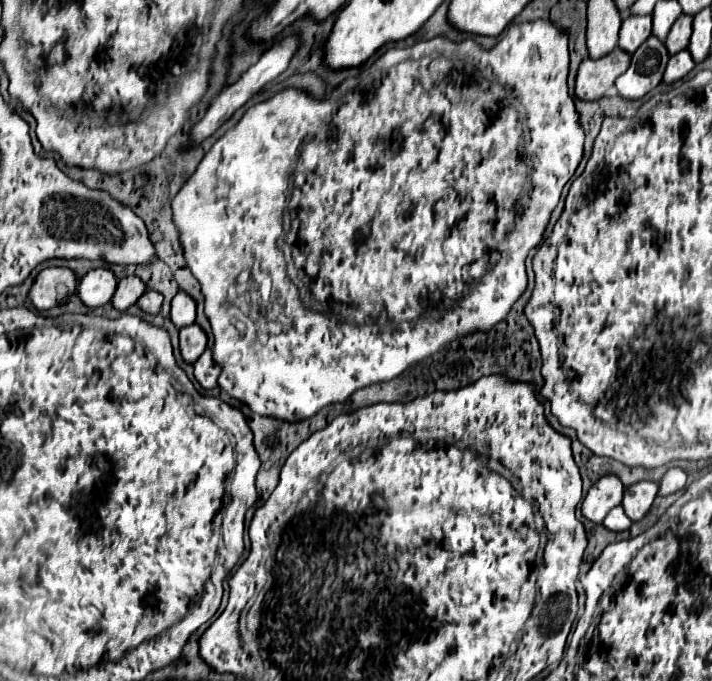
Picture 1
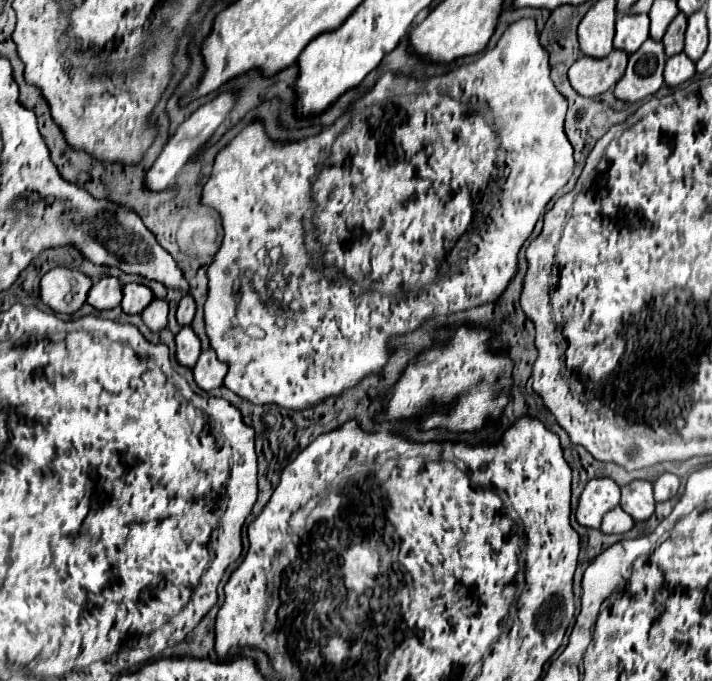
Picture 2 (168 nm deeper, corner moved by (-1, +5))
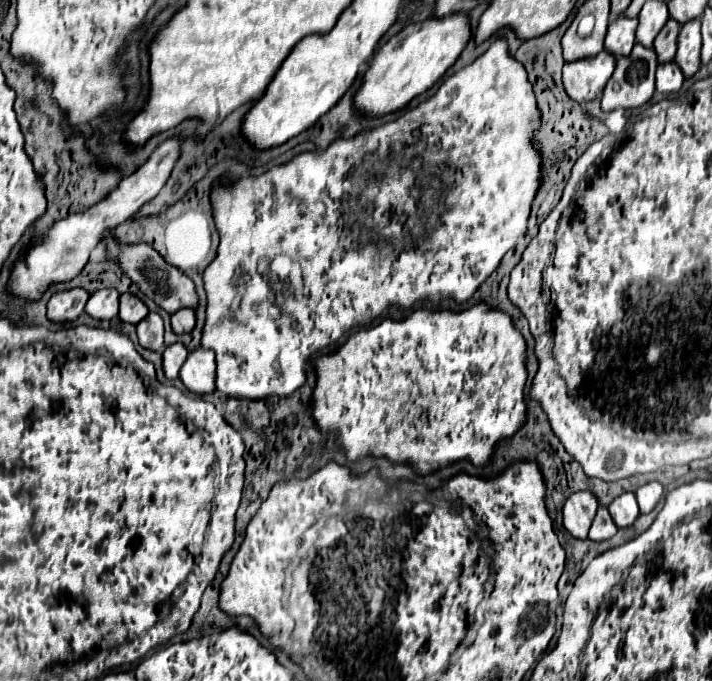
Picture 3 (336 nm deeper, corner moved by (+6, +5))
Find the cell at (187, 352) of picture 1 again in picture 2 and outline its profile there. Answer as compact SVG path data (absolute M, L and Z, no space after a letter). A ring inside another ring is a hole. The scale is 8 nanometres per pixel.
M182 326L182 330L176 334L176 360L182 366L194 368L198 356L200 356L200 338L192 330L192 326Z

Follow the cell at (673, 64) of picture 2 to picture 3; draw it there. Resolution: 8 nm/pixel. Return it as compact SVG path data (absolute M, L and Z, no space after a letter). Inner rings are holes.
M675 62L661 64L657 68L657 92L673 94L683 86L683 74L679 72Z

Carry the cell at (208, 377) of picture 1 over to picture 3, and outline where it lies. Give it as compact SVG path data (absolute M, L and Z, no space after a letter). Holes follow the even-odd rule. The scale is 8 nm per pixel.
M197 348L193 350L181 372L179 372L181 382L185 384L185 388L193 394L211 394L215 390L215 356L211 350L205 348Z

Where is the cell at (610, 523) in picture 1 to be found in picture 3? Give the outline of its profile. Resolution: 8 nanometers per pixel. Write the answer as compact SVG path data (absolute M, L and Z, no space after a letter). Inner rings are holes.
M599 508L595 514L595 520L589 528L589 540L593 542L601 542L601 540L609 540L611 536L615 536L617 526L613 524L607 508Z

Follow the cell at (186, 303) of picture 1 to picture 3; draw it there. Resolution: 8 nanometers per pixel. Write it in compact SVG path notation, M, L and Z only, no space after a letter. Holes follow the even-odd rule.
M181 310L171 316L171 326L175 334L187 334L195 328L195 312L193 310Z

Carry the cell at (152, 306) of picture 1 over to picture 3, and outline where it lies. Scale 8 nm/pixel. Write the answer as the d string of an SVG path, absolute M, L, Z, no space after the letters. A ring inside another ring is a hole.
M151 312L141 324L137 326L139 344L147 350L163 350L163 320L159 314Z

